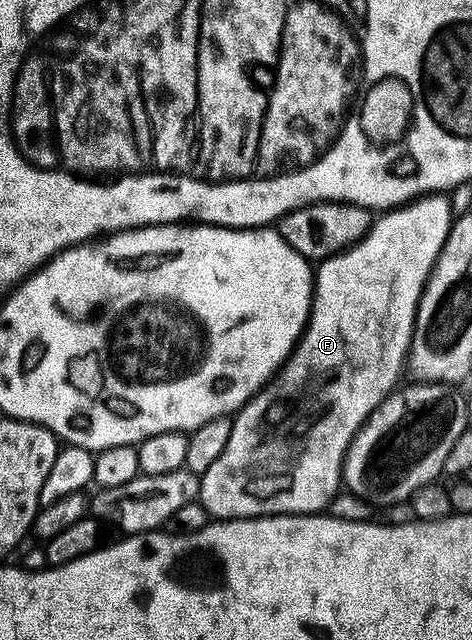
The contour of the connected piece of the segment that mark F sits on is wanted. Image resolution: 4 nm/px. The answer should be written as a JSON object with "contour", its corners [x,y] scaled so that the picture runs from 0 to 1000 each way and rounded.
{"contour":[[[932,302],[883,308],[837,327],[816,328],[807,336],[814,338],[807,342],[803,338],[758,378],[731,391],[714,392],[708,398],[697,398],[691,405],[676,406],[665,423],[661,480],[653,486],[653,502],[644,508],[644,519],[619,545],[619,553],[604,561],[593,578],[506,642],[498,644],[487,670],[487,689],[479,689],[479,702],[470,702],[462,720],[453,720],[453,727],[445,727],[445,733],[436,733],[436,739],[424,744],[419,780],[441,797],[443,806],[472,814],[540,811],[553,805],[657,805],[684,800],[722,766],[729,713],[737,709],[746,684],[780,650],[797,641],[801,631],[831,616],[841,603],[839,591],[845,589],[847,578],[858,578],[864,545],[873,541],[873,513],[881,508],[881,480],[890,475],[890,459],[898,456],[898,444],[907,439],[915,416],[924,413],[924,403],[932,400],[932,391],[949,378],[949,359],[958,356],[962,347],[951,313]]]}

